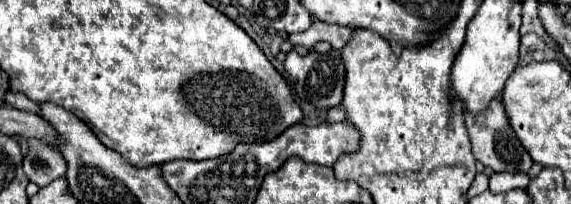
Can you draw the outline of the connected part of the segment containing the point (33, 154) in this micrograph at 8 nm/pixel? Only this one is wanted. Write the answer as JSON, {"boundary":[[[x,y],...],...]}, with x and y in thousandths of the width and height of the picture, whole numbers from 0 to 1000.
{"boundary":[[[49,681],[49,750],[42,770],[42,838],[56,897],[67,917],[81,917],[88,887],[116,858],[116,789],[109,760],[70,701],[67,681]]]}

